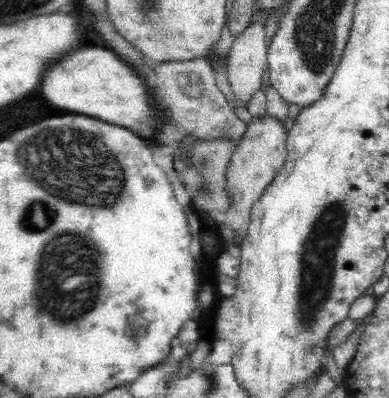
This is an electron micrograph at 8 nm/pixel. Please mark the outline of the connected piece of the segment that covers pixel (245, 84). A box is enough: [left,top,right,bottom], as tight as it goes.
[226,24,267,104]

